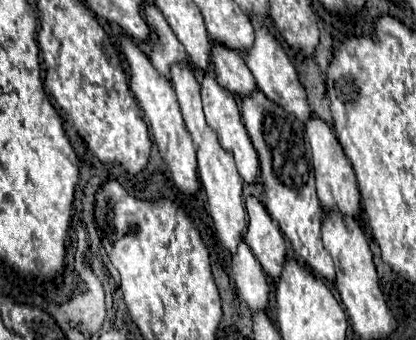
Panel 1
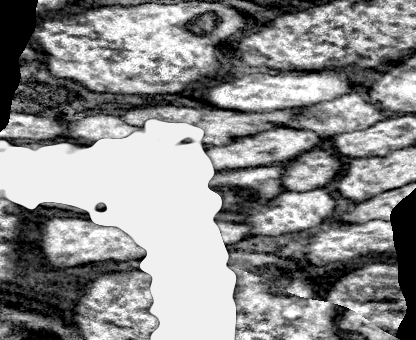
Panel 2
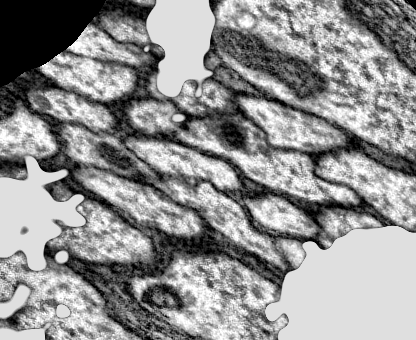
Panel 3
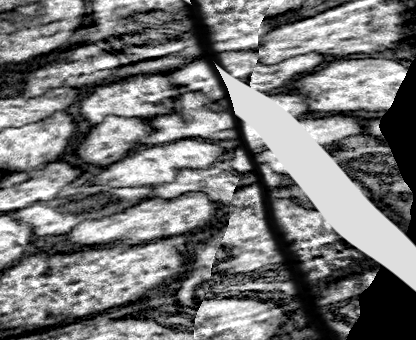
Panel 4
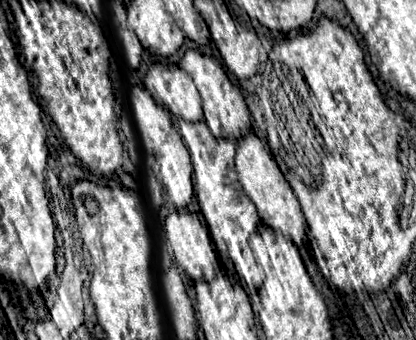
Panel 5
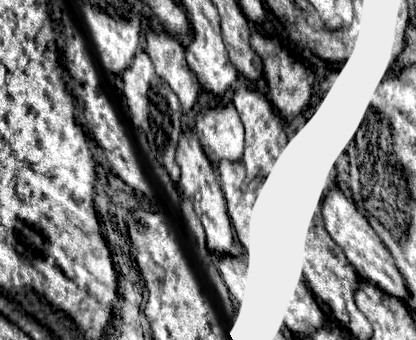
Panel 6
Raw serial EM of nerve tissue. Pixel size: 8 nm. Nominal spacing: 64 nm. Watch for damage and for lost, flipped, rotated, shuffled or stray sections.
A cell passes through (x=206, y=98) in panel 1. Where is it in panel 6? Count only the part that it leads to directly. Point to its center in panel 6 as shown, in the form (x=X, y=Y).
(x=196, y=179)

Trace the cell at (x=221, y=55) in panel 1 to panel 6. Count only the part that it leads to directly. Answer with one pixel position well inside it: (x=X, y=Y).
(x=218, y=128)

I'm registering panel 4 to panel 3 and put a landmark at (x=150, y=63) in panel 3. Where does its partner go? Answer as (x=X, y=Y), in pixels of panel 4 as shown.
(x=72, y=95)

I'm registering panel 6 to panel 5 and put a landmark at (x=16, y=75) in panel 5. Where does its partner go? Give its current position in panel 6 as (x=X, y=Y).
(x=64, y=105)

